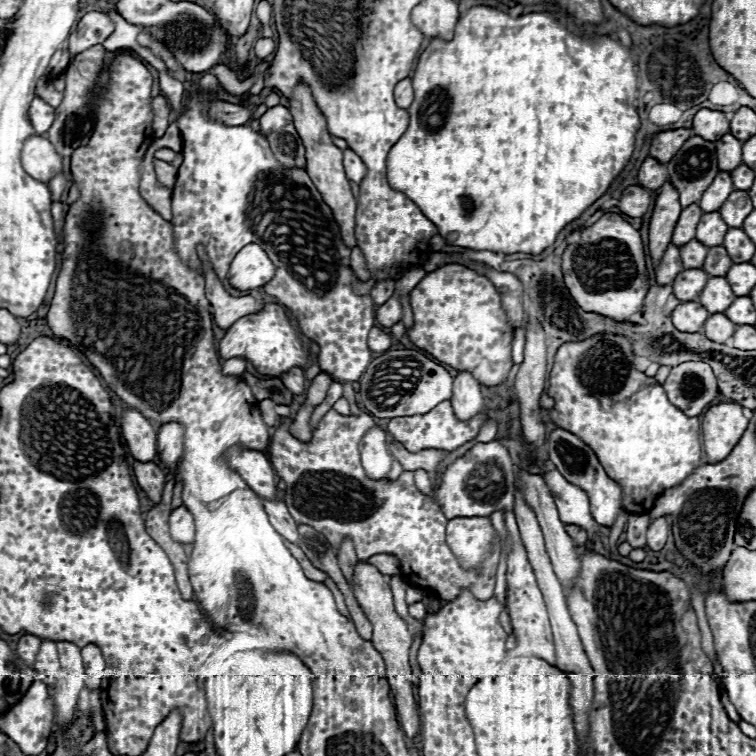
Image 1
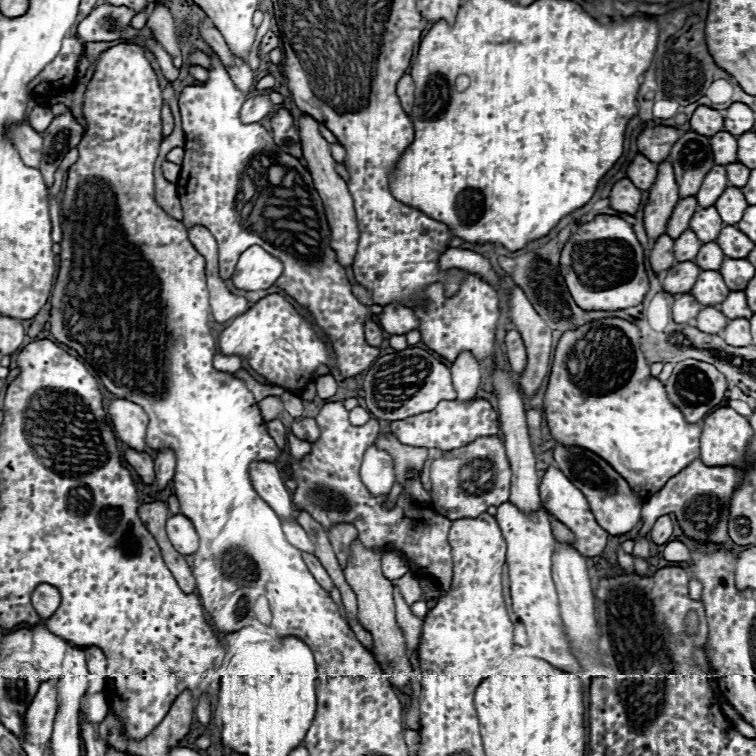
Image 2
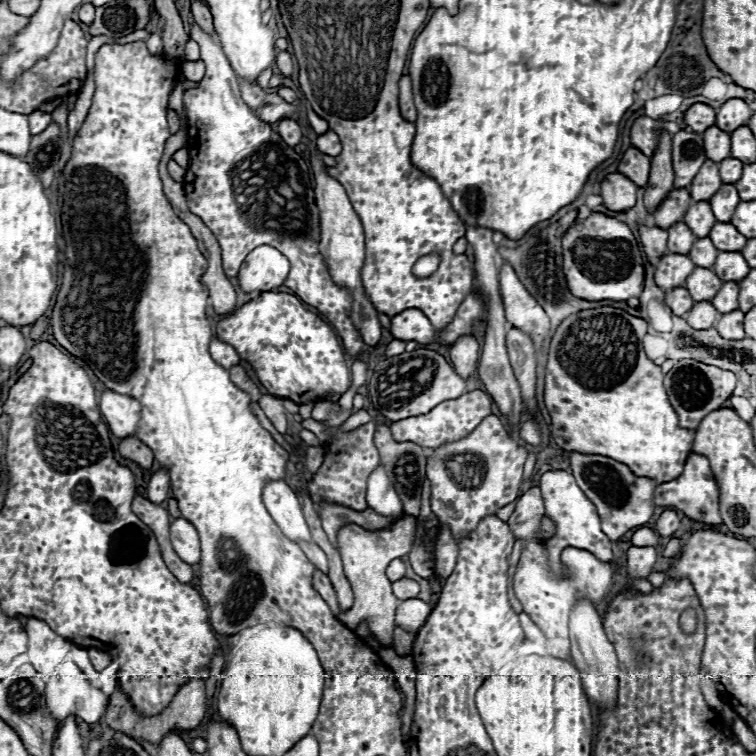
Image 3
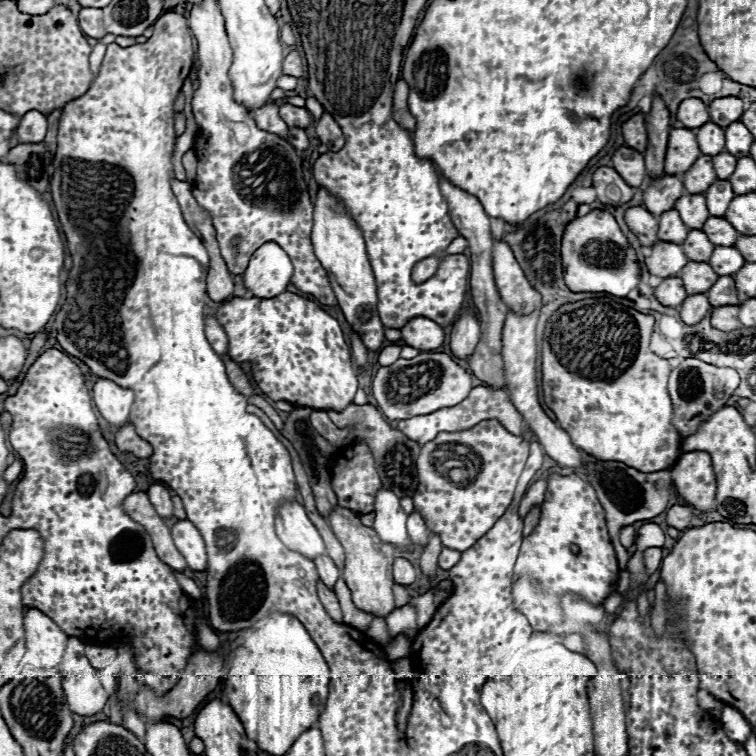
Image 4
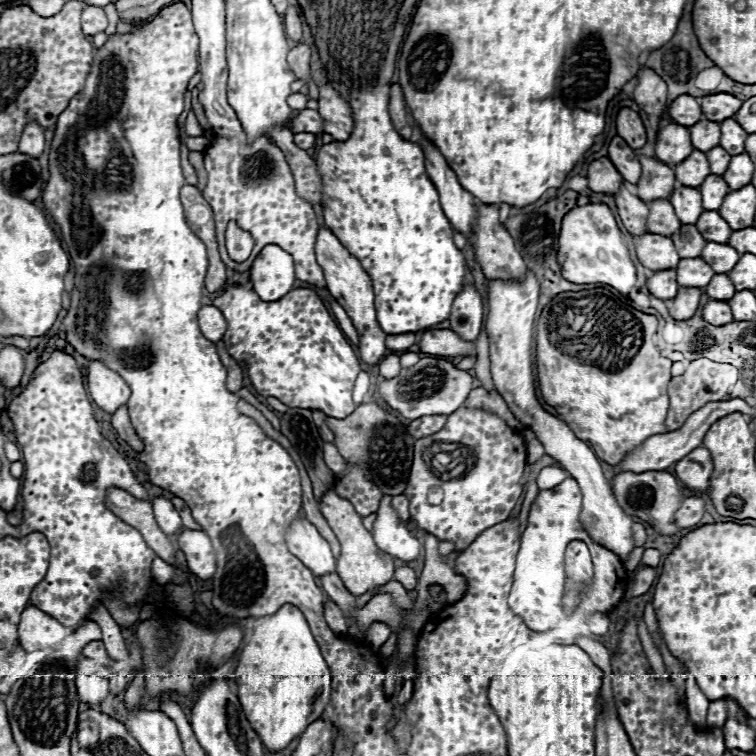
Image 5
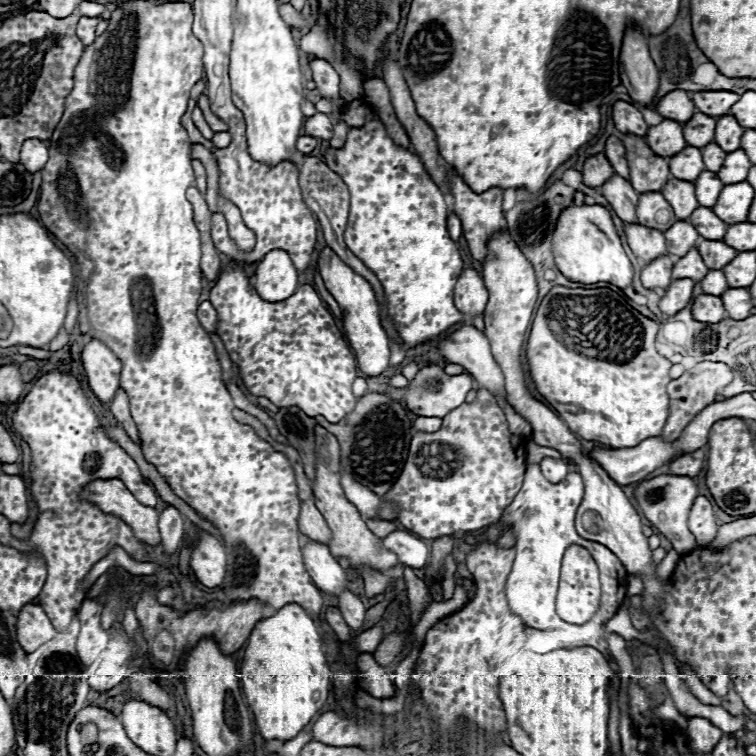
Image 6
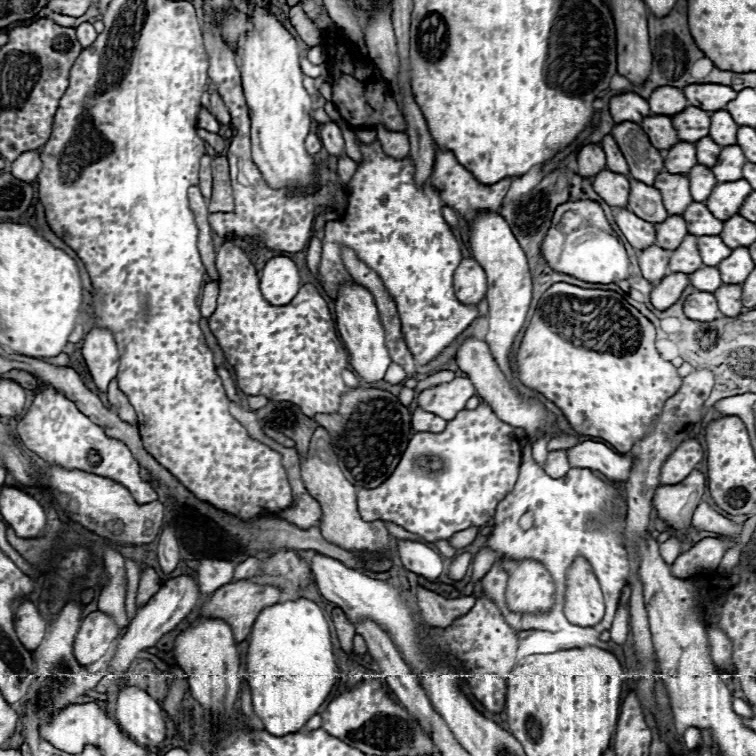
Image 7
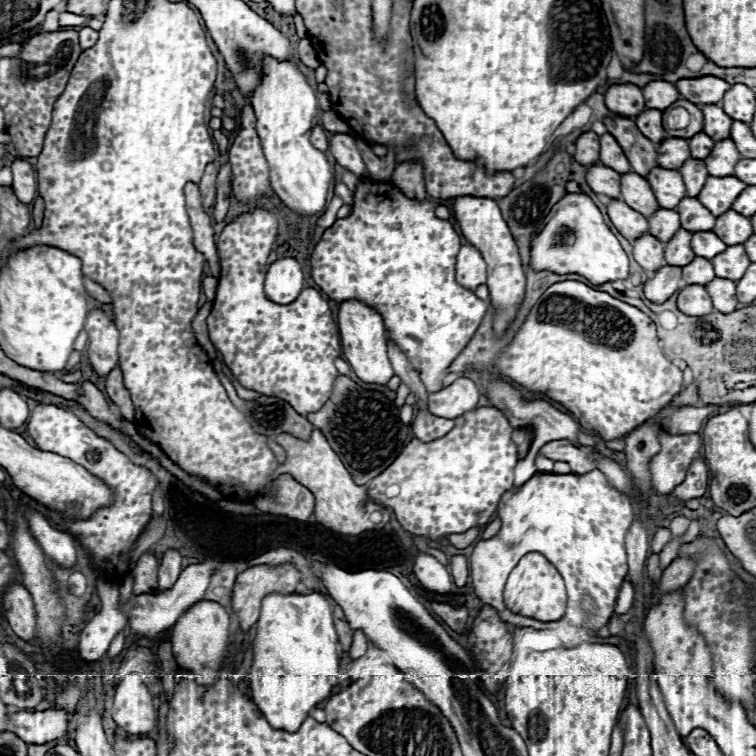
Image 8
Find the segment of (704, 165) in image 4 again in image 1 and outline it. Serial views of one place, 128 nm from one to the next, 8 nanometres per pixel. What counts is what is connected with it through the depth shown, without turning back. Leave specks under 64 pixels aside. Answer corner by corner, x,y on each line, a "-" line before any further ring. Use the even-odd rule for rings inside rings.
718,172
716,180
712,180
712,184
706,188
704,196
700,198
702,212
716,212
726,202
726,198
730,196
732,190
734,190
734,186
732,186
730,172

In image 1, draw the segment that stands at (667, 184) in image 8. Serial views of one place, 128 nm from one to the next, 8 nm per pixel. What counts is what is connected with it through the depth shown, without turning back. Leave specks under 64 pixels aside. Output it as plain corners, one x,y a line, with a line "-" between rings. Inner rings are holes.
706,212
700,218
700,224
696,228
696,240
702,242
704,246
720,246
724,240
728,226
724,224
724,220
720,218
718,212

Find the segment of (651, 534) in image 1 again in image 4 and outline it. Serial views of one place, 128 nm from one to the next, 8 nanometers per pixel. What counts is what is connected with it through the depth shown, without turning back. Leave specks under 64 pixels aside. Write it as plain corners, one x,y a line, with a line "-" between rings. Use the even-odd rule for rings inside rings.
672,506
666,512
666,524
676,528
676,530
684,530
690,524
692,516
694,516
694,508
692,506

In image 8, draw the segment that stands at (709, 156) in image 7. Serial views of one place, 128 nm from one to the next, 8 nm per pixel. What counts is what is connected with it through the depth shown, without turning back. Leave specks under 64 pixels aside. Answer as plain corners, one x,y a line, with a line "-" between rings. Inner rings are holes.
698,132
696,136
688,138
688,144
690,144
692,158
706,158
714,148
714,140
708,140
708,136
704,136
704,132

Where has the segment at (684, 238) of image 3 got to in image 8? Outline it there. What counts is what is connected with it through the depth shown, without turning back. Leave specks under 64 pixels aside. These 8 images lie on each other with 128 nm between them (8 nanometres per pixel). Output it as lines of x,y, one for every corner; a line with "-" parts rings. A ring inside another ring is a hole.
626,172
620,178
620,200
624,200
628,206
632,206
636,212
644,214
646,218
652,216
654,210
658,210
658,202
654,198
654,192
646,178
636,176
636,172

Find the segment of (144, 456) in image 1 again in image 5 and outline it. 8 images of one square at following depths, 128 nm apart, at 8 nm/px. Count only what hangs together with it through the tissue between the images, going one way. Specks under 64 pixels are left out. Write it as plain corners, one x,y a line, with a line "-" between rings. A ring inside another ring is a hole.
90,360
88,364
88,390
94,402
110,414
116,412
130,398
128,384
102,360

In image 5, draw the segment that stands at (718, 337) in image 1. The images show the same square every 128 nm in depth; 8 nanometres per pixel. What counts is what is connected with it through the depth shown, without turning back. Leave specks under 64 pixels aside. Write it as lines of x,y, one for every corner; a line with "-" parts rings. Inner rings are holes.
678,288
678,294
668,302
670,316
674,320
690,318
700,302
700,288

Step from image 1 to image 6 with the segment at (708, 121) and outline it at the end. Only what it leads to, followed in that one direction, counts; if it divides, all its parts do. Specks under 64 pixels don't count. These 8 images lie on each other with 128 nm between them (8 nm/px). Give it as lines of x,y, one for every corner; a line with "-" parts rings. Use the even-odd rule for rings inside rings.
672,90
658,100
656,112
662,114
664,118
670,118
676,122
688,122
692,118
692,114
696,112
696,108
686,90

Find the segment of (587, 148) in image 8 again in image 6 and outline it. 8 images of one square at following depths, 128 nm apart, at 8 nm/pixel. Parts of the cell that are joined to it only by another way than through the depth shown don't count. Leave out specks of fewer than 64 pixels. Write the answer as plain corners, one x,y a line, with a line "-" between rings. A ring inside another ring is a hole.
600,152
600,154
590,156
590,158
584,160
582,176
584,176
584,184
586,184
586,186
598,188
598,186
602,186
610,176
614,176
614,170
612,170
610,162
606,160
606,156

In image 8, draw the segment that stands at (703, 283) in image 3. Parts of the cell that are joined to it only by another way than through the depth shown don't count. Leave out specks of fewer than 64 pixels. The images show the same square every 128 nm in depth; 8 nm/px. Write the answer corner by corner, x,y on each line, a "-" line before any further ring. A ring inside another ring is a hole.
680,228
680,232
676,232
676,236
666,242
664,258
670,266
684,266
694,260
696,254
690,248
690,236
690,232
684,232
684,228

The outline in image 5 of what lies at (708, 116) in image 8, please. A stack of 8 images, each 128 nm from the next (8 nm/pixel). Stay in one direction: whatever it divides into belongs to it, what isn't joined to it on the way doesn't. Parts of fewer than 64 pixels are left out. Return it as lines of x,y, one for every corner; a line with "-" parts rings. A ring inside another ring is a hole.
728,118
728,120
722,120
720,122
720,130
722,130
722,136
720,136
720,146
728,152
728,154
742,154
744,152
744,140
746,140
746,132
742,130
742,126
734,120
734,118

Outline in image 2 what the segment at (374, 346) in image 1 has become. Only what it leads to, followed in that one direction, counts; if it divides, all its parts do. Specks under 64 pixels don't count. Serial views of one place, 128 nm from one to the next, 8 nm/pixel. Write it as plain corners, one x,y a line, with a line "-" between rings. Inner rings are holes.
368,318
366,320
366,324
364,324
364,332
366,332
366,342
370,344
370,346
380,346
382,344
382,328
372,320
372,318

